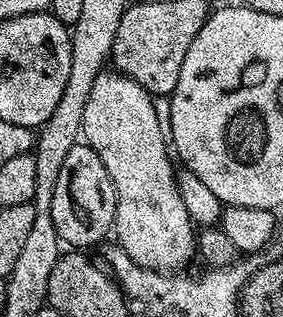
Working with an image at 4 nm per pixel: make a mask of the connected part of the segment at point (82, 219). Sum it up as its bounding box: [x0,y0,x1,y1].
[52,144,116,248]

